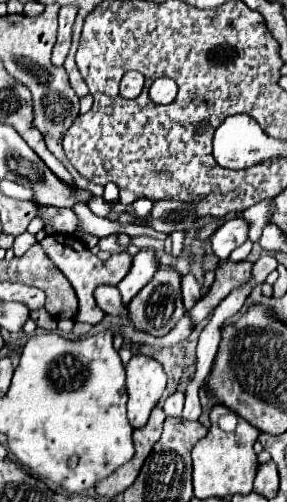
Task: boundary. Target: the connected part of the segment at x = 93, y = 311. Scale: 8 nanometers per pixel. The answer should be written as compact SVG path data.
M48 235L44 241L40 241L40 245L46 249L46 255L52 259L52 263L66 275L66 279L72 283L76 297L78 297L78 313L76 313L76 321L82 323L90 323L90 325L98 325L104 317L104 313L96 307L94 299L92 299L92 291L98 285L118 285L128 269L132 267L132 255L128 253L114 253L108 261L100 261L96 255L92 255L88 251L88 247L76 239L74 235Z

